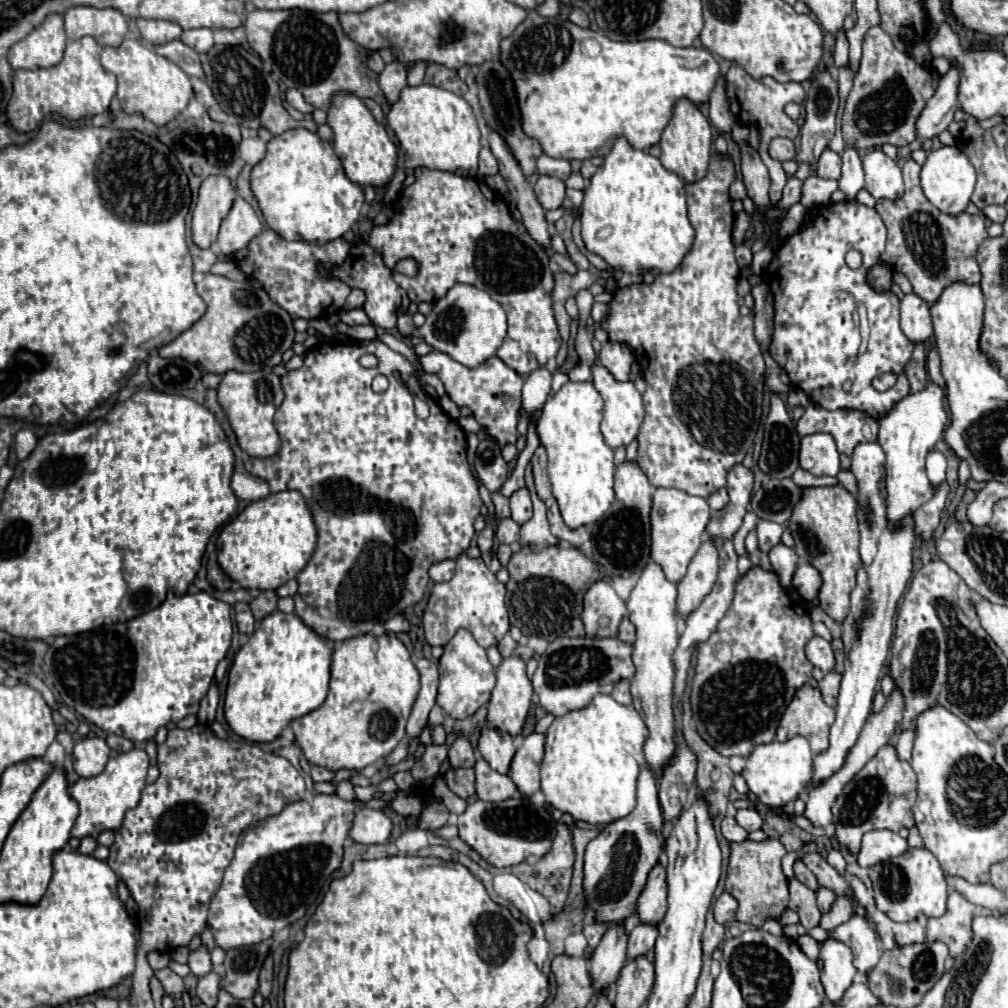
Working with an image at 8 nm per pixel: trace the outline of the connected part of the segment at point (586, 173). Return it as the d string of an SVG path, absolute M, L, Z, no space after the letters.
M592 157L592 159L582 161L582 177L584 177L586 183L592 179L592 175L594 175L596 169L602 165L602 161L604 161L602 157Z

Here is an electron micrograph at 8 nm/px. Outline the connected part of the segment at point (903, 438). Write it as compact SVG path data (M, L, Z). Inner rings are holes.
M928 383L924 391L904 397L884 419L880 419L878 443L886 453L886 519L890 529L898 529L906 515L912 515L934 495L924 463L928 451L934 449L936 441L942 437L946 425L946 411L942 405L944 395L944 387Z

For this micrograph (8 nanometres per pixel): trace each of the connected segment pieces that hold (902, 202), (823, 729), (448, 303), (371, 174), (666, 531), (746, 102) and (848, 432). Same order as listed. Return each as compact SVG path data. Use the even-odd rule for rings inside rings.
M912 159L902 167L904 195L900 199L878 199L876 213L882 217L888 229L888 243L880 261L890 265L894 271L908 277L914 293L926 303L934 303L944 287L954 281L980 283L980 269L976 263L978 245L988 237L984 215L946 215L938 211L922 193L920 187L920 165Z
M804 685L796 691L792 703L786 707L786 713L782 715L780 725L778 725L778 737L776 739L786 741L786 739L792 739L794 735L802 735L808 739L812 753L818 755L818 753L828 749L828 733L830 733L830 727L834 723L834 715L836 715L836 711L822 701L820 691L812 689L810 685Z
M458 283L434 303L432 315L426 315L426 323L416 329L416 335L432 349L446 353L468 369L474 369L494 357L502 345L506 337L506 313L486 291Z
M334 95L328 111L328 125L334 129L334 151L340 157L350 181L360 187L384 187L392 181L396 173L398 147L390 141L384 125L374 121L368 107L356 95Z
M664 487L656 489L654 503L652 503L650 557L654 563L660 563L668 581L678 583L684 577L684 571L688 569L690 559L696 555L698 547L702 545L708 519L710 519L710 507L706 499L688 495L686 491L680 491L680 489L664 489Z
M732 65L728 69L728 73L726 73L726 93L728 93L728 99L730 99L730 109L736 115L738 123L740 125L758 125L758 129L760 129L762 143L760 143L758 153L760 153L764 165L770 171L770 179L772 179L770 201L776 203L776 201L780 201L780 195L782 195L782 189L784 189L784 185L788 181L788 175L784 173L780 161L774 161L768 155L768 145L770 145L770 141L774 137L782 137L786 133L792 133L792 135L798 133L798 125L784 113L784 105L790 103L790 101L802 103L804 97L806 97L804 87L800 83L778 83L772 77L764 77L760 81L754 81L754 79L750 79L750 75L740 65Z
M820 405L806 407L802 419L796 425L796 431L804 437L810 433L828 433L834 437L840 453L852 453L852 449L866 441L864 425L868 423L866 413L856 409L836 409L828 411Z

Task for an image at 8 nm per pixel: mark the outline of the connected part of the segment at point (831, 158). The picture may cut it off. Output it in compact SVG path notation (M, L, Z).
M824 149L822 155L820 155L820 161L818 161L816 175L822 177L822 179L838 181L840 175L842 175L842 159L840 159L840 155L830 151L830 149Z

